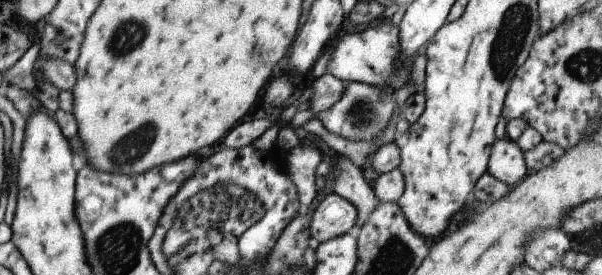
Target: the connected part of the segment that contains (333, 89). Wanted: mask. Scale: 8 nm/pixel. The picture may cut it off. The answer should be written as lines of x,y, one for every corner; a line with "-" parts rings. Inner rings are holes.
330,73
324,74
322,78
313,80
313,92
308,99
310,108
308,111
318,114
324,110
328,110
330,106
334,106
334,102
338,102
346,90
346,81
334,78

